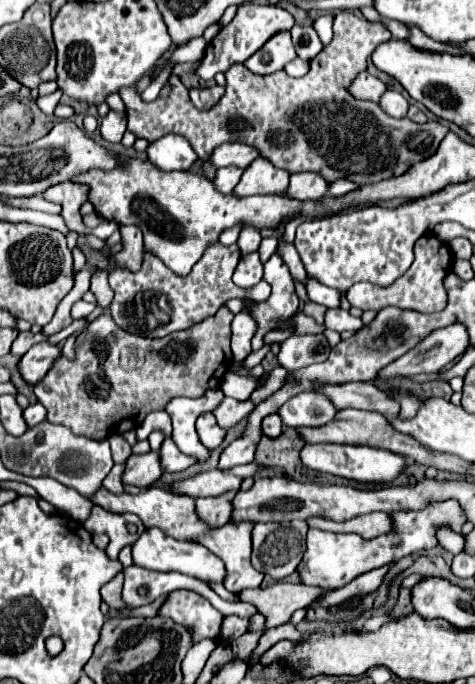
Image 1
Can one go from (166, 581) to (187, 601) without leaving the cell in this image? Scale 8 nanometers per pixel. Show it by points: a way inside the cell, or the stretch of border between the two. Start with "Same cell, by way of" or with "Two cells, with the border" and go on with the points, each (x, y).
Two cells, with the border (168, 594), (177, 589), (186, 589), (197, 592), (198, 594), (201, 594), (204, 598), (207, 598), (217, 608), (217, 611), (220, 611), (223, 615)

